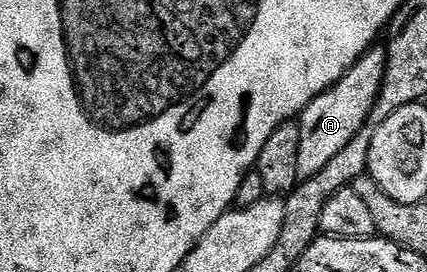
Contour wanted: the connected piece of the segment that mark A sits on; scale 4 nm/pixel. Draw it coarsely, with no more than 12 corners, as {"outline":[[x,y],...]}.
{"outline":[[366,51],[298,116],[300,180],[321,173],[367,118],[387,52]]}

